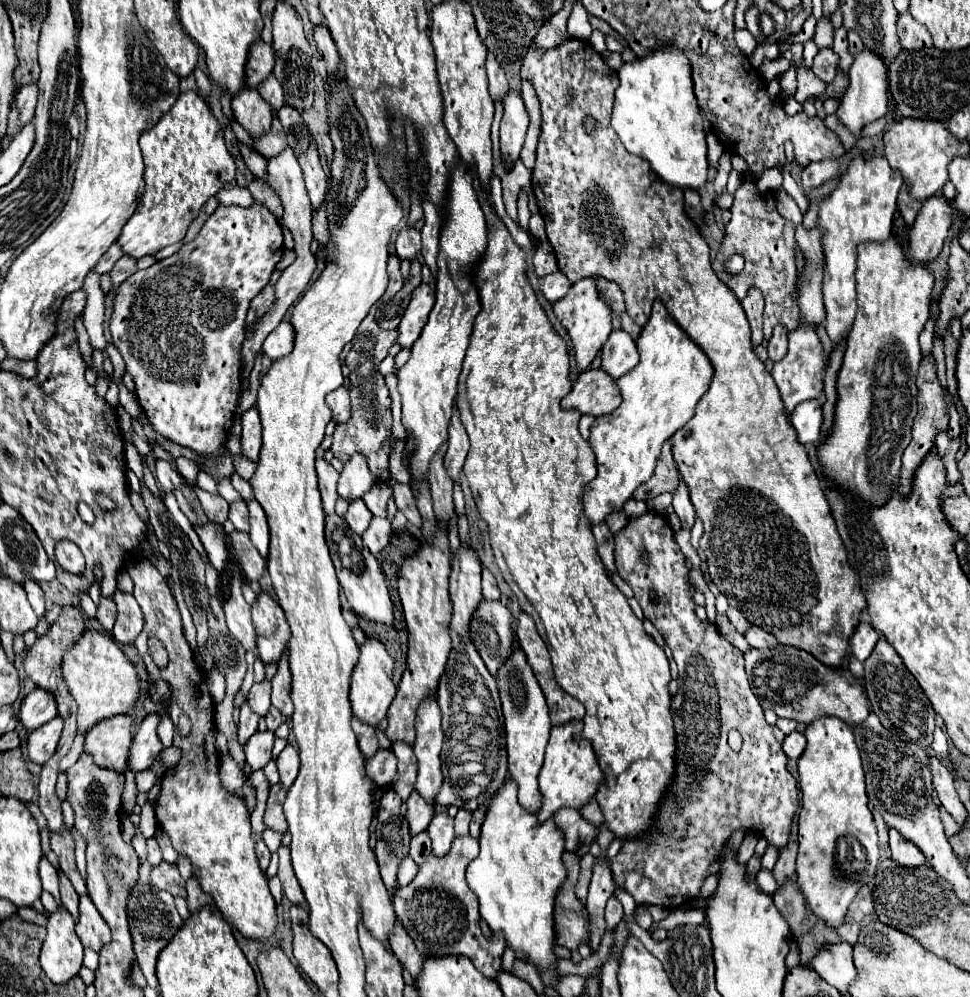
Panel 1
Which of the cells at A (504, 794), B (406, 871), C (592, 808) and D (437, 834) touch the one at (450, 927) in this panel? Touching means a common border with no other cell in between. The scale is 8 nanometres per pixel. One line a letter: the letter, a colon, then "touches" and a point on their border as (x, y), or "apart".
A: touches (467, 881)
B: touches (411, 879)
C: apart
D: touches (447, 851)

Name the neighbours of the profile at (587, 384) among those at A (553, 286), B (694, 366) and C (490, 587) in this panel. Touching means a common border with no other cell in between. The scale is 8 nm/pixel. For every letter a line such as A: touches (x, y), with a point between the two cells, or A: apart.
A: apart
B: touches (619, 403)
C: apart

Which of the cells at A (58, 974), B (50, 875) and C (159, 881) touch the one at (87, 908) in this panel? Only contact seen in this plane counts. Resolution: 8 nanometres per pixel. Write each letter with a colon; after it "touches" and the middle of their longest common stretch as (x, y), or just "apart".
A: touches (77, 934)
B: apart
C: apart

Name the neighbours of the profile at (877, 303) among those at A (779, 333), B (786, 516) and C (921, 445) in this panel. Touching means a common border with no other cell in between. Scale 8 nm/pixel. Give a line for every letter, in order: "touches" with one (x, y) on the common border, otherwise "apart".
A: apart
B: touches (816, 471)
C: touches (911, 425)

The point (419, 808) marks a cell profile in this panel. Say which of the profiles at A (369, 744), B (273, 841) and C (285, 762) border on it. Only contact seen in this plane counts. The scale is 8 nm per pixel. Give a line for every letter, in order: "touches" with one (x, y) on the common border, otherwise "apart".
A: apart
B: apart
C: apart

